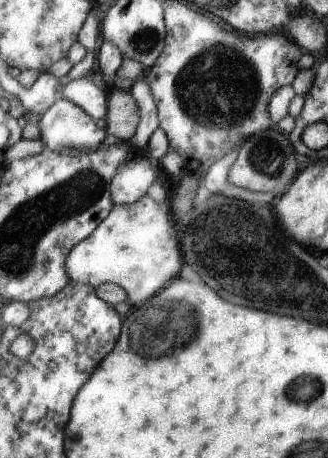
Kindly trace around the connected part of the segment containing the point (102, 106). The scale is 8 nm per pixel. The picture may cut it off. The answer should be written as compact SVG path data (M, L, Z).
M82 76L79 79L65 82L59 99L68 98L81 105L92 117L102 119L107 114L108 91L102 90L98 83Z

